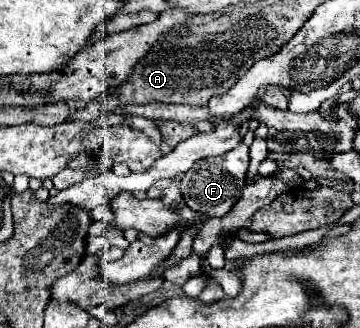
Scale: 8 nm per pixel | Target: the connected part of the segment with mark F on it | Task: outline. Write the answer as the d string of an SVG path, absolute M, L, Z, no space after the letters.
M240 142L232 152L226 152L218 158L204 158L202 162L196 162L194 168L190 168L182 180L180 180L180 192L188 208L200 214L212 216L224 216L242 196L242 188L246 184L246 172L248 172L248 146Z

